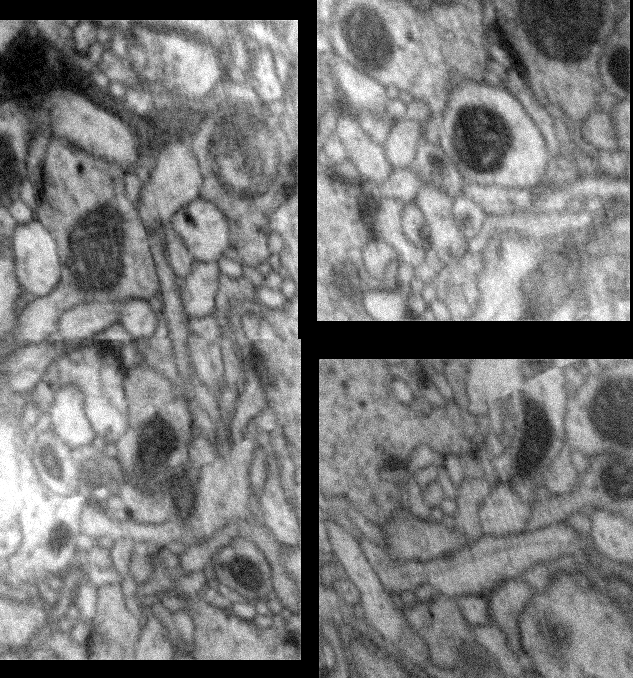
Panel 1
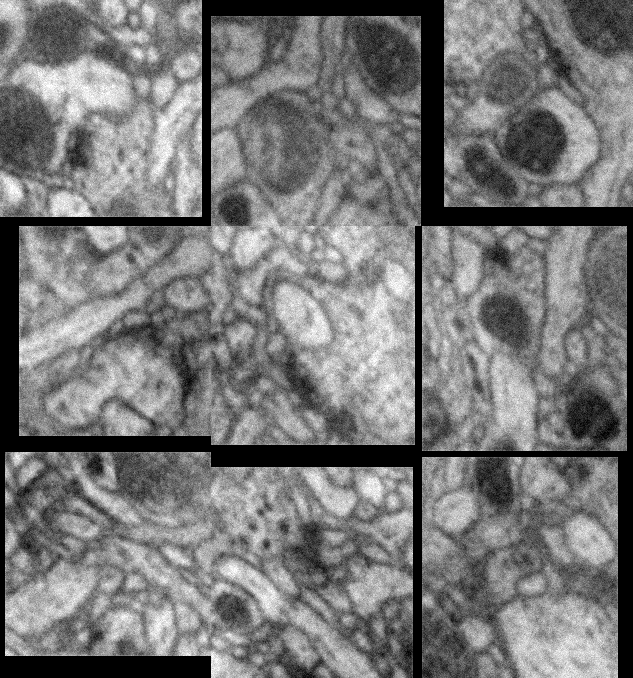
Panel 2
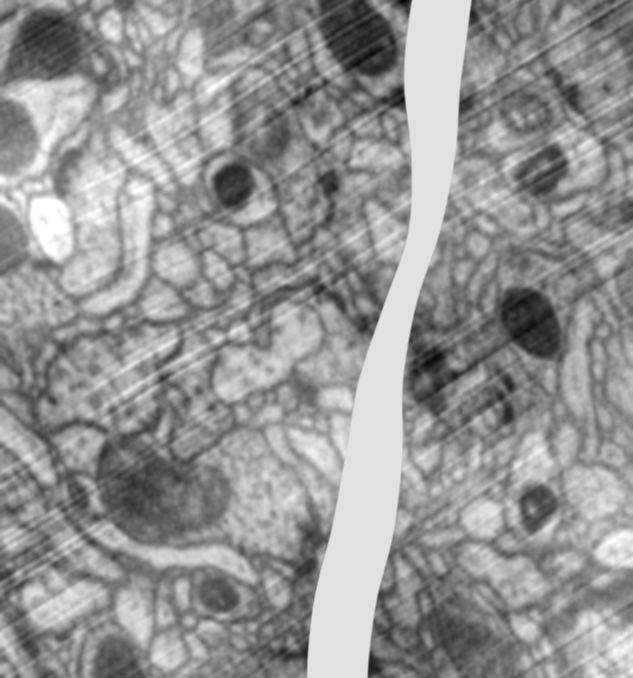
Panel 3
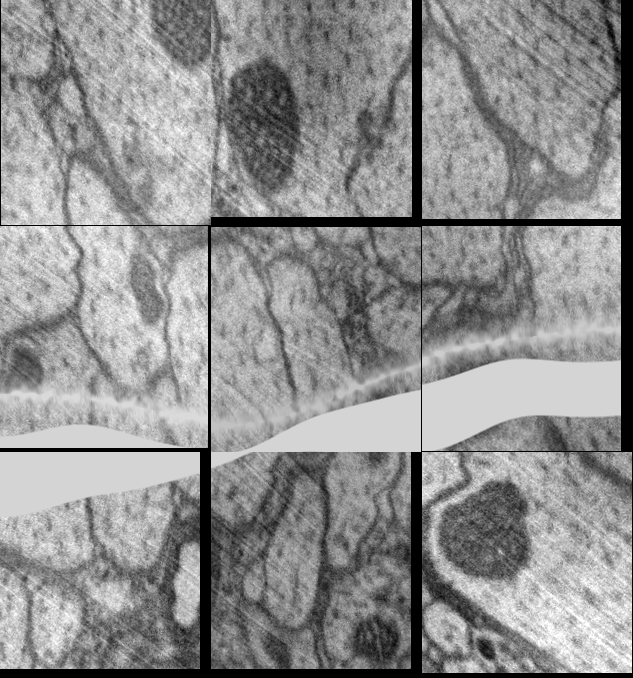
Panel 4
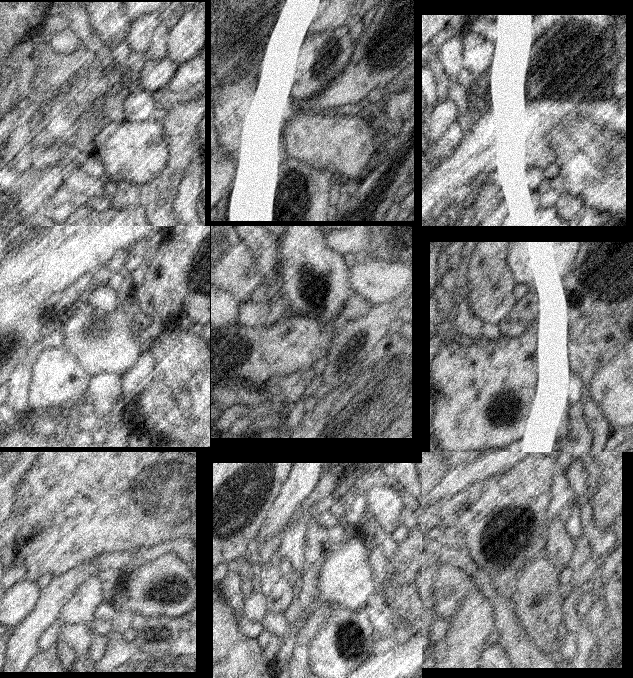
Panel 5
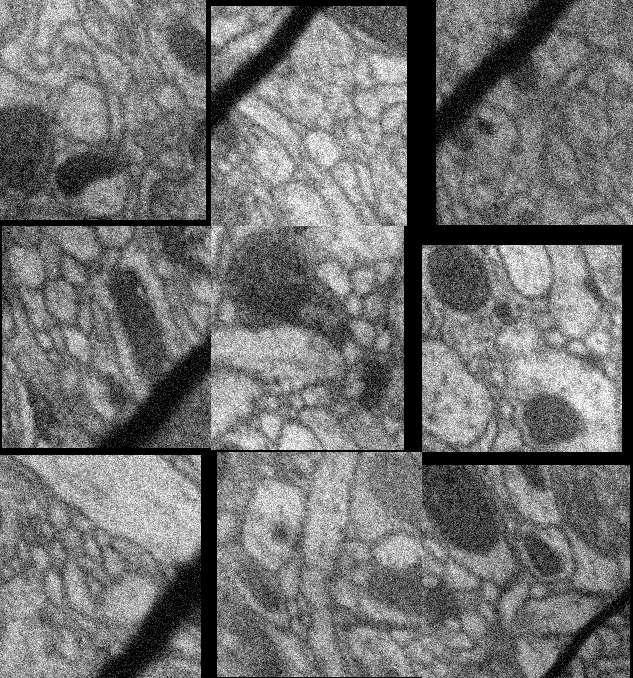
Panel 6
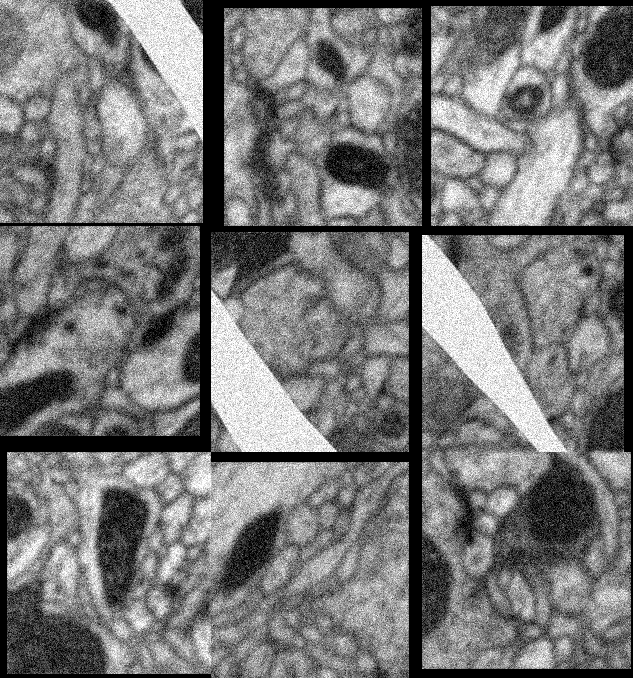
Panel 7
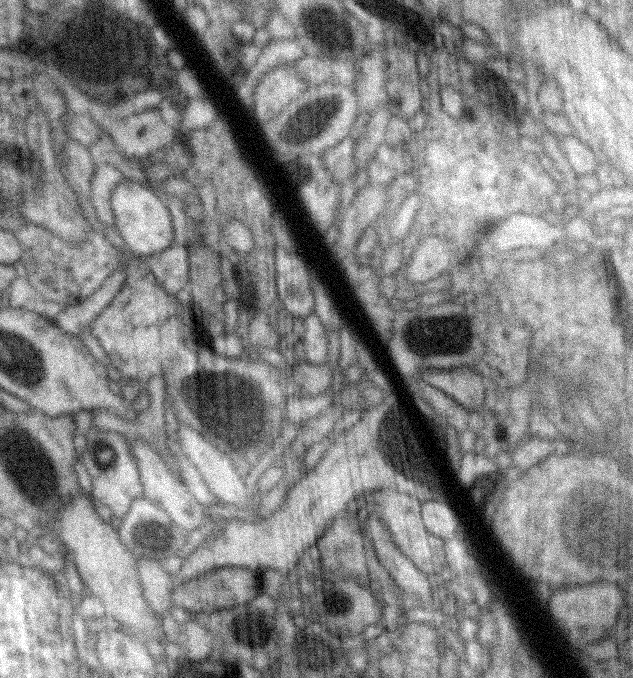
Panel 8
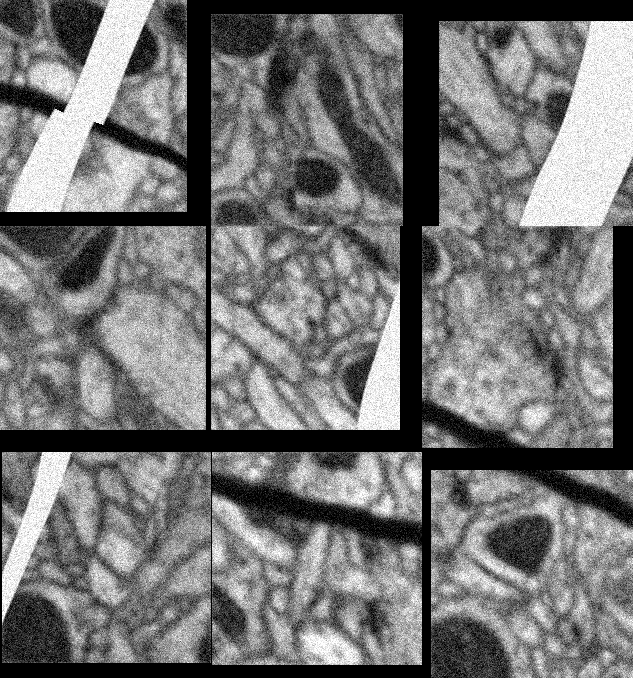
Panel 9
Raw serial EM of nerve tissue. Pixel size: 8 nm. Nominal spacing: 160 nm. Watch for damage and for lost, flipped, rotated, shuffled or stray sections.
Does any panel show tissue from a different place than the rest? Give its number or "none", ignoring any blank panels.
4

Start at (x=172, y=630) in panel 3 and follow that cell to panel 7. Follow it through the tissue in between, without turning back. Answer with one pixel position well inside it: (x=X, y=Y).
(x=501, y=168)

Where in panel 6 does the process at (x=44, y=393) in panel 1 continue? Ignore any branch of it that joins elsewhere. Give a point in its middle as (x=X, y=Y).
(x=563, y=405)

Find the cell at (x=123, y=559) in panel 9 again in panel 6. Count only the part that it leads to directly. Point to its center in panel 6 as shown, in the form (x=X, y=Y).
(x=60, y=297)

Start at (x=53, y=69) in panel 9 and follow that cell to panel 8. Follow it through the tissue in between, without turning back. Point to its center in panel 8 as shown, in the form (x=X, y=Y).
(x=279, y=87)

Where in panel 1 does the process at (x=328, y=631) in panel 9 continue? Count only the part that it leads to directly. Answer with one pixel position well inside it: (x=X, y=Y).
(x=36, y=261)

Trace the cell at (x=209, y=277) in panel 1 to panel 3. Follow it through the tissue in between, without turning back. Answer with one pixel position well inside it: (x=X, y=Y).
(x=269, y=244)

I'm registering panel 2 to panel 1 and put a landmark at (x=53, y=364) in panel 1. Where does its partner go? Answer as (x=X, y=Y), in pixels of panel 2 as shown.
(x=108, y=360)

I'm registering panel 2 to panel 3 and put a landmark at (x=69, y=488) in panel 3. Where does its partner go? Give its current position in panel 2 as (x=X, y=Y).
(x=89, y=468)

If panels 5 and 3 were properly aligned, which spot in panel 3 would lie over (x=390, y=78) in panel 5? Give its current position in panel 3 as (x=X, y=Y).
(x=20, y=532)

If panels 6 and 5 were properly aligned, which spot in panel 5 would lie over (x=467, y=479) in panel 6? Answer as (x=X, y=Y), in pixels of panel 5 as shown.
(x=388, y=3)

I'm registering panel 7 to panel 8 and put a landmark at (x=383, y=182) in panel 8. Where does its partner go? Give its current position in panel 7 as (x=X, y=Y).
(x=272, y=141)

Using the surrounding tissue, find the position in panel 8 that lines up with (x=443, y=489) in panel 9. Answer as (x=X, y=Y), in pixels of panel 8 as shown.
(x=383, y=293)

